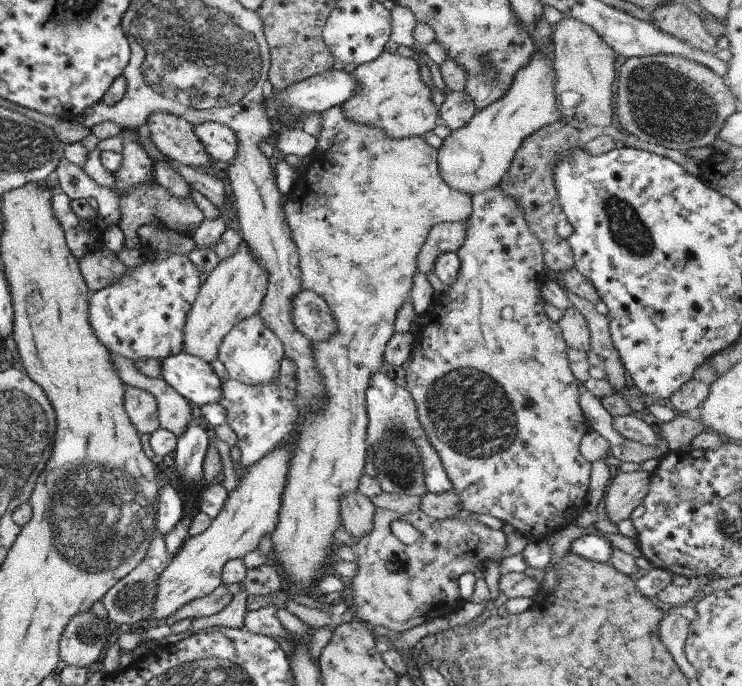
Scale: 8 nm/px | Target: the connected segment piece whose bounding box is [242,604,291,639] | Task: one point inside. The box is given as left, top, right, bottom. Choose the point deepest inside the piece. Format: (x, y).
(263, 622)

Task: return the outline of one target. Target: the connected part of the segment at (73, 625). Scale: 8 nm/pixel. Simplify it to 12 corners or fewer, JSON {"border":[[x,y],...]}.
{"border":[[91,610],[71,616],[58,641],[58,658],[88,668],[113,636]]}

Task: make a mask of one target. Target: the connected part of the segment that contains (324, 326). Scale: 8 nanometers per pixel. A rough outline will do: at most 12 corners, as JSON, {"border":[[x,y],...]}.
{"border":[[310,290],[292,297],[289,315],[309,342],[334,332],[327,304]]}

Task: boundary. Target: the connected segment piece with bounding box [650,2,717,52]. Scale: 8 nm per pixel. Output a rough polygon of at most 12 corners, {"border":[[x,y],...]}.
{"border":[[683,3],[655,7],[658,30],[701,51],[716,39]]}

